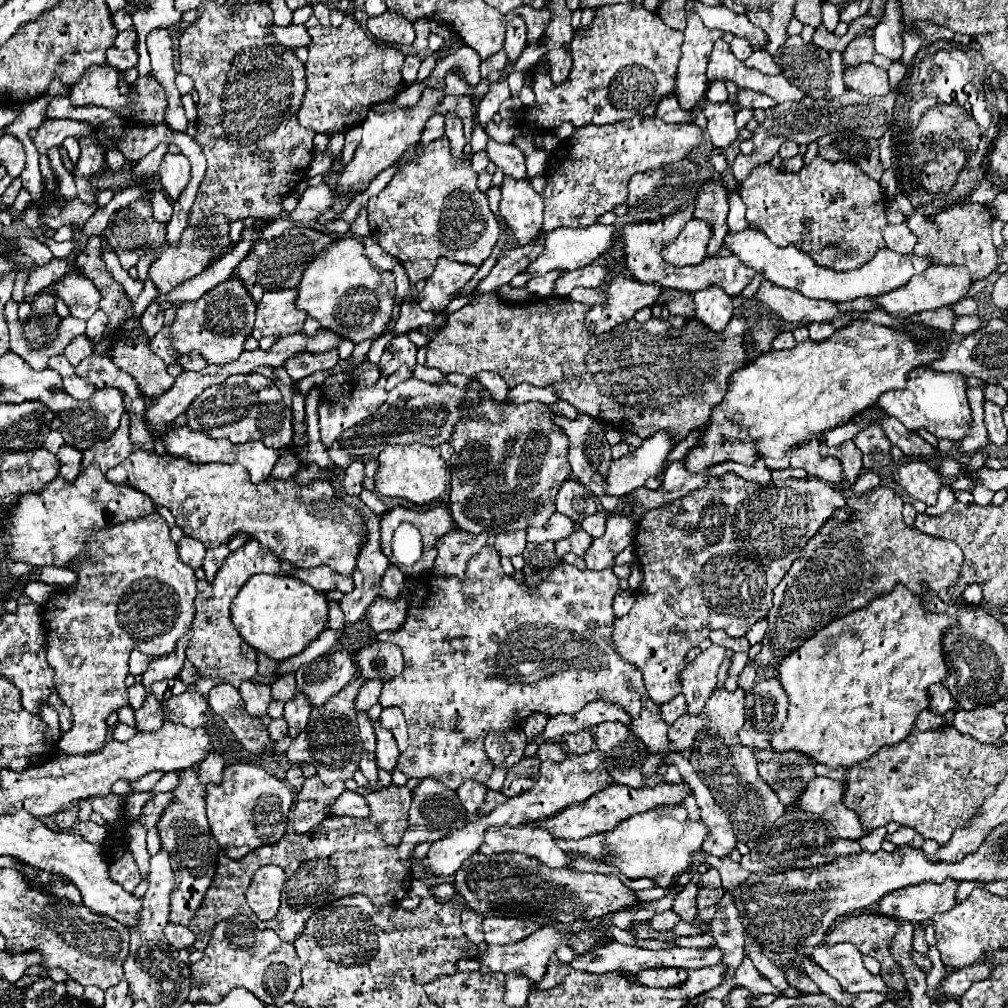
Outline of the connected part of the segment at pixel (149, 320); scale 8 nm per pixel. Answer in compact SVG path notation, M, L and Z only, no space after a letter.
M147 307L145 315L141 317L141 329L147 333L149 339L153 339L161 327L163 327L163 311L159 307Z

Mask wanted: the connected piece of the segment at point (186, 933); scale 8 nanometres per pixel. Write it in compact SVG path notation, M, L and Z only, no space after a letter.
M169 923L165 927L165 939L175 949L189 949L195 943L195 935L193 935L191 929L187 929L187 927L173 927L173 923Z

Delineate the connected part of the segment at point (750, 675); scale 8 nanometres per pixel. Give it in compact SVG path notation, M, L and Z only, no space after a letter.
M749 659L747 667L739 675L739 685L745 687L745 691L749 691L753 687L753 683L755 683L755 659Z

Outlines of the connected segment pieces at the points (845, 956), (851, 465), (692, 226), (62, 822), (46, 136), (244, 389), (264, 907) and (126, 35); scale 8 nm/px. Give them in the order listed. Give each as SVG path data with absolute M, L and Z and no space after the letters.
M839 943L833 947L819 945L813 949L813 961L835 977L849 993L877 991L888 995L889 989L879 975L871 975L861 959L861 953L851 943Z
M853 440L845 441L841 445L829 448L824 443L820 443L820 453L821 455L837 457L841 465L843 465L845 479L851 481L851 483L859 477L859 473L863 469L863 455L855 447Z
M691 219L679 233L679 237L661 251L661 255L667 263L675 267L699 265L705 259L707 251L705 247L709 237L711 237L711 227L701 219Z
M69 807L69 809L59 811L57 817L55 817L55 821L57 821L59 829L63 829L63 831L69 829L69 827L73 827L75 821L77 821L77 809L75 809L75 807Z
M47 119L33 137L33 145L37 147L39 155L45 155L49 147L61 145L65 137L85 137L93 133L95 127L85 121L71 121L71 119Z
M257 373L235 375L225 383L207 387L187 409L187 427L197 433L205 433L213 439L227 437L233 443L245 443L249 439L261 439L269 447L283 449L291 443L293 427L283 397L271 379Z
M263 865L251 879L245 899L259 919L273 919L279 909L279 897L285 883L285 873L277 865Z
M129 27L127 31L119 33L115 39L115 47L117 49L133 49L137 45L137 29Z

